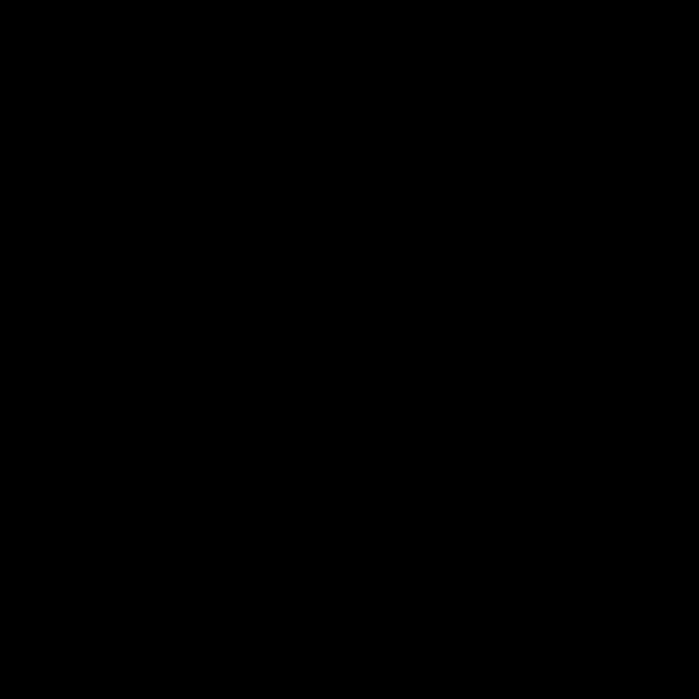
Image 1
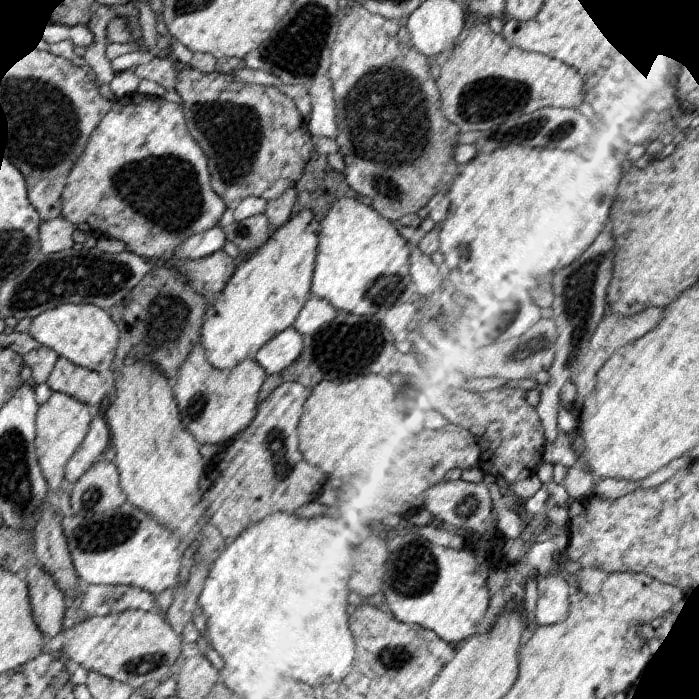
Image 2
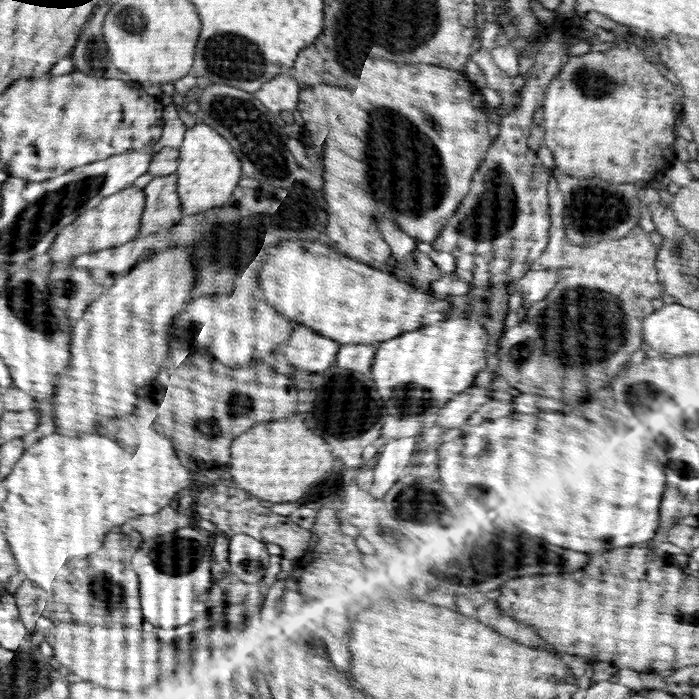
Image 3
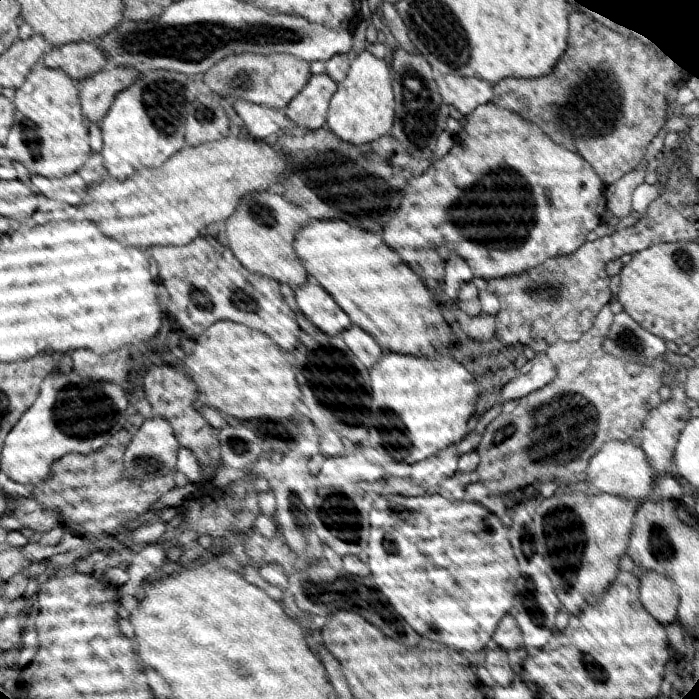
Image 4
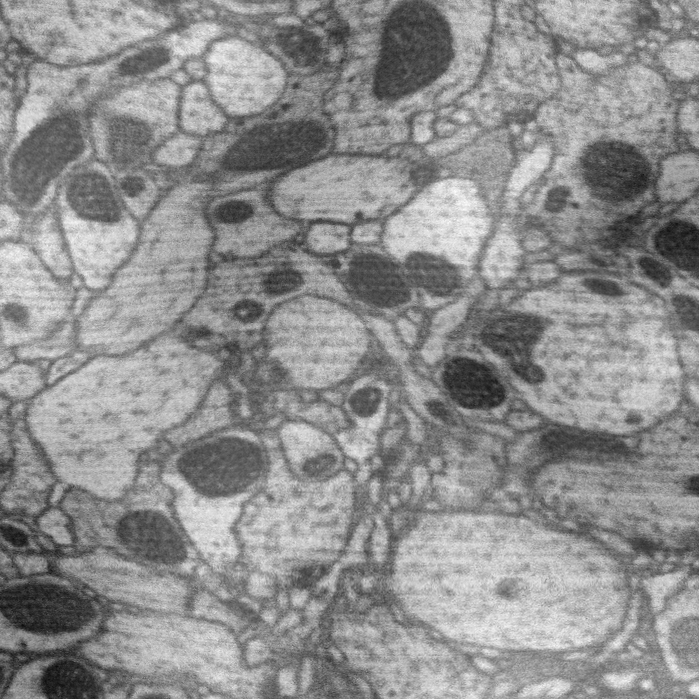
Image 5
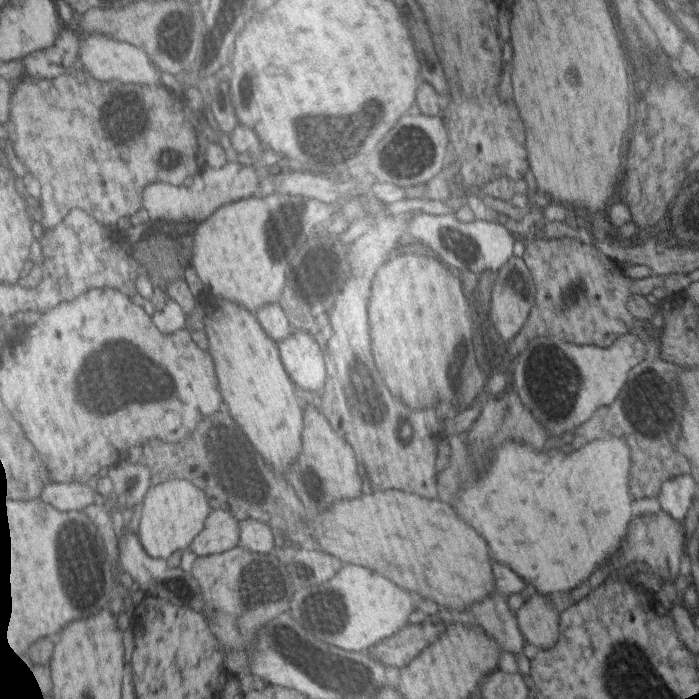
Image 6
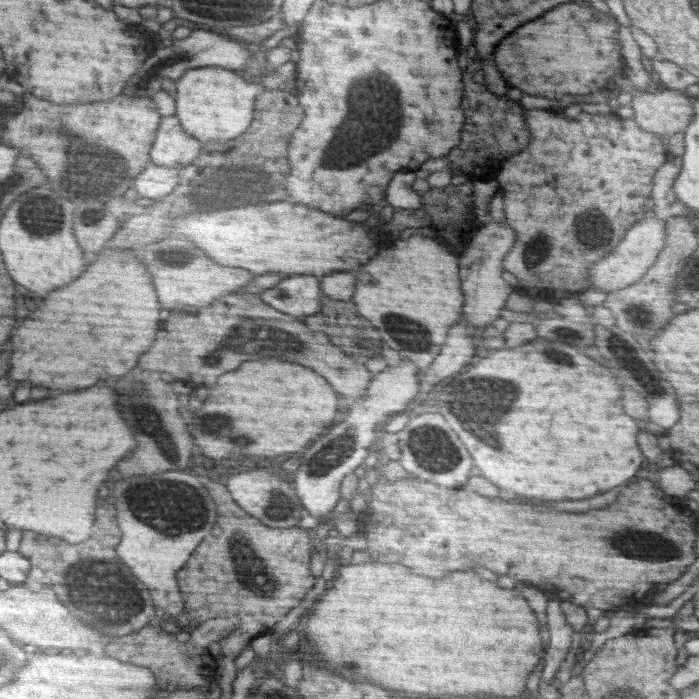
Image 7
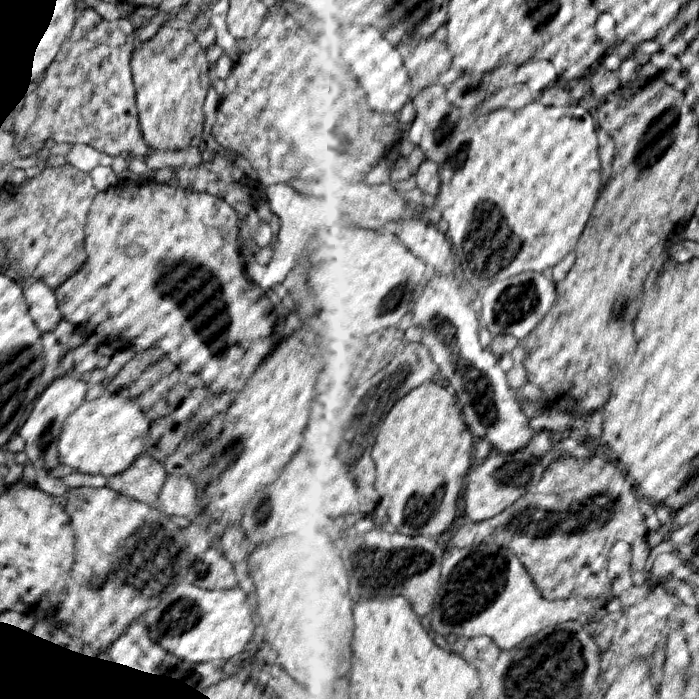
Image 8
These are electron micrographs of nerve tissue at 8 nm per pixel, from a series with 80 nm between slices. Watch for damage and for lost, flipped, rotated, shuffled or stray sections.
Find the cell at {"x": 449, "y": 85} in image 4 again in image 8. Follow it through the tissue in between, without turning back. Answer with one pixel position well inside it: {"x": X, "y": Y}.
{"x": 43, "y": 302}

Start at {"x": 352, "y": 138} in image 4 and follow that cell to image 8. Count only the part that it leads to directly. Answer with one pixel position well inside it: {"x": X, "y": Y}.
{"x": 101, "y": 437}

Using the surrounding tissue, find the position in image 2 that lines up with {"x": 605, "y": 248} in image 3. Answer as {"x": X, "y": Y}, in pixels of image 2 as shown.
{"x": 332, "y": 49}

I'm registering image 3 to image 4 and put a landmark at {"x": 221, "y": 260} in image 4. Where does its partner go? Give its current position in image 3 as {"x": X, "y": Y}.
{"x": 197, "y": 373}

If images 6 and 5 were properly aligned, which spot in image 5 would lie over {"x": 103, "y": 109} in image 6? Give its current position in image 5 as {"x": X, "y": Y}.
{"x": 631, "y": 151}

